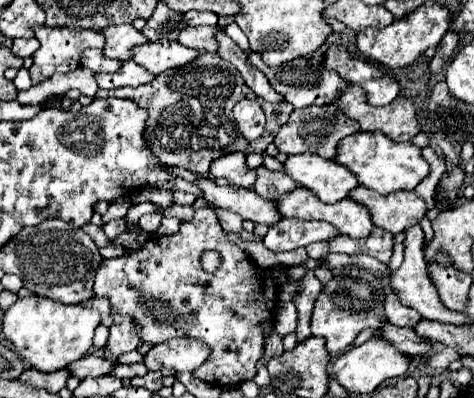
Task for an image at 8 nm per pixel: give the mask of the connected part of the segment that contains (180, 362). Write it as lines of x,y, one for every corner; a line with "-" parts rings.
183,336
179,340
167,340
167,344
153,346
153,350
149,350
145,354
145,364
147,364
149,370
163,370
163,368
167,368
173,374
175,372
185,372
185,370
193,372
195,368
199,368
199,364
203,364
207,360
209,354
211,352
207,350
207,344
203,344
201,340
191,340
189,336
187,338

